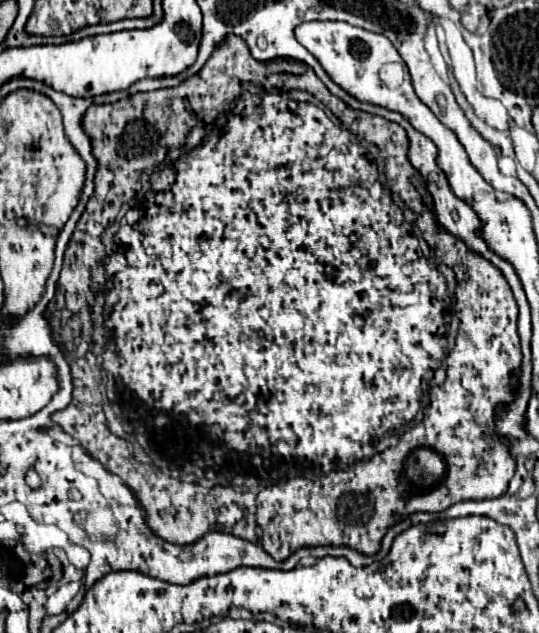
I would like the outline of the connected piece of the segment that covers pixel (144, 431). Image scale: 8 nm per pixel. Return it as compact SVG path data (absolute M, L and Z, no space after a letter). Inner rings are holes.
M230 35L230 37L226 37L226 43L222 43L222 45L220 45L220 47L218 47L218 49L216 49L216 51L214 51L214 55L212 55L212 57L210 57L210 61L208 61L208 63L206 63L206 65L204 65L204 67L202 67L202 69L200 69L200 73L196 73L196 75L194 75L194 77L190 77L190 79L188 79L188 81L186 81L186 83L182 83L182 85L178 85L178 87L176 87L176 89L162 89L162 91L152 91L152 93L138 93L138 95L134 95L134 97L126 97L126 101L118 101L118 103L114 103L114 105L92 105L92 107L90 107L90 109L88 109L88 111L86 111L86 115L84 115L84 119L82 119L82 125L84 125L84 129L86 129L86 133L88 133L88 137L90 137L90 141L92 141L92 153L93 153L93 155L94 155L94 157L96 157L96 161L98 161L98 177L96 177L96 191L94 191L94 197L92 197L92 199L90 199L90 201L88 201L88 205L86 205L86 213L84 213L84 215L82 215L82 217L80 217L80 221L78 221L78 225L76 225L76 231L74 231L74 235L72 235L72 239L70 239L70 245L68 245L68 251L66 251L66 255L64 255L64 267L62 267L62 273L60 273L60 281L58 281L58 287L60 287L60 289L62 289L62 291L64 291L64 297L66 297L66 303L65 303L65 308L66 308L66 309L68 309L68 310L70 310L70 311L71 311L71 309L81 309L81 310L80 310L80 313L79 313L79 312L78 312L78 314L77 314L77 315L78 315L78 316L79 316L79 318L80 318L80 321L81 321L81 323L82 323L82 327L83 327L83 328L82 328L82 333L84 333L84 334L83 334L83 337L85 337L85 340L86 340L86 339L87 339L87 340L88 340L88 341L89 341L89 342L92 342L92 343L93 343L93 344L96 344L96 345L99 345L99 347L100 347L100 346L103 346L103 329L104 329L104 326L103 326L103 314L104 314L104 315L106 315L106 313L105 313L105 306L106 306L106 300L105 300L105 299L108 299L108 317L106 317L106 323L104 323L104 325L106 325L106 327L110 327L110 331L112 331L112 333L114 333L114 341L112 341L112 345L110 345L110 347L108 347L108 351L106 351L106 353L104 353L104 363L102 363L102 369L104 369L104 371L106 371L106 375L108 375L108 391L112 391L112 393L114 393L114 397L116 397L116 399L114 399L114 403L116 403L116 407L120 407L120 413L122 413L122 415L120 415L120 417L124 417L124 413L126 413L126 417L124 417L124 423L128 423L128 425L132 425L132 427L134 427L134 431L132 431L132 433L134 433L134 435L136 435L136 439L138 439L138 443L140 443L140 445L142 445L142 447L144 447L144 449L146 449L146 451L148 451L148 455L150 455L150 461L152 461L152 465L138 465L138 463L136 463L136 461L134 461L134 455L132 455L132 447L130 447L130 445L128 445L128 441L126 441L126 439L122 439L122 437L118 437L118 435L114 435L114 433L112 433L112 431L110 431L110 429L108 429L108 423L106 423L106 417L104 417L104 409L102 409L102 405L104 405L104 397L102 397L102 393L100 393L100 385L102 385L102 373L100 373L100 371L90 371L90 369L88 369L88 371L86 371L86 369L78 369L78 367L76 367L76 369L72 369L72 371L74 371L74 401L72 401L72 403L70 403L70 407L68 407L68 409L64 409L64 411L58 411L58 413L54 413L54 423L56 423L56 425L60 425L60 427L62 427L62 429L64 429L64 431L66 431L66 433L68 433L68 435L72 435L72 437L74 437L74 439L78 439L78 441L80 441L80 443L82 443L82 447L84 447L84 449L86 449L86 451L88 451L88 453L90 453L90 455L92 455L92 457L94 457L94 459L96 459L96 461L100 461L100 463L102 463L102 465L104 465L104 467L106 467L106 469L108 469L108 471L110 471L110 473L114 473L114 475L118 475L118 477L120 477L120 479L122 479L122 481L124 481L124 483L128 483L128 487L130 487L130 489L132 489L132 491L134 491L134 495L136 495L136 497L138 497L138 501L140 501L140 505L142 505L142 511L144 511L144 513L146 513L146 521L148 521L148 525L150 525L150 529L152 529L152 531L154 531L154 533L156 533L156 535L158 535L158 537L162 537L162 539L164 539L164 541L170 541L170 543L174 543L174 545L192 545L192 543L196 543L196 541L198 541L198 539L202 539L202 537L204 537L204 535L206 535L206 533L208 533L208 531L224 531L224 533L230 533L230 535L234 535L234 537L240 537L240 539L246 539L246 541L250 541L250 543L254 543L254 545L260 545L260 547L262 547L262 549L266 549L266 553L270 553L270 555L272 555L272 557L274 557L274 559L276 559L276 561L284 561L284 559L288 559L288 557L290 557L290 555L292 555L292 553L294 553L294 551L298 551L298 549L302 549L302 547L324 547L324 545L334 545L334 547L340 547L340 545L346 545L346 547L352 547L352 549L356 549L356 551L358 551L358 553L362 553L362 555L374 555L374 553L376 553L376 551L378 551L378 549L380 549L380 541L382 541L382 537L384 537L384 533L386 533L386 531L388 531L388 529L390 529L390 527L392 527L392 525L394 525L394 523L398 523L398 521L400 521L400 519L402 519L402 517L404 517L404 515L406 515L406 513L408 513L408 515L410 515L410 513L416 513L416 511L444 511L444 509L448 509L448 507L450 507L450 505L454 505L454 503L460 503L460 501L470 501L470 499L472 499L472 501L482 501L482 499L494 499L494 497L500 497L500 495L502 495L502 493L506 493L506 489L508 489L508 483L510 483L510 479L512 479L512 475L514 475L514 469L516 469L516 465L514 465L514 459L512 459L512 457L510 457L510 451L508 451L508 447L506 447L506 445L504 445L504 443L500 443L500 441L498 441L498 437L496 437L496 435L494 435L494 433L492 433L492 431L494 431L494 411L496 411L496 407L498 407L498 405L502 405L502 403L510 403L510 401L512 401L512 399L514 399L514 385L516 385L516 379L514 379L514 377L512 377L512 373L514 373L514 371L516 371L516 369L518 369L518 365L520 365L520 361L522 361L522 353L520 353L520 339L518 339L518 331L516 331L516 317L518 317L518 307L516 307L516 301L514 301L514 297L512 297L512 291L510 291L510 287L508 287L508 283L506 283L506 279L504 279L504 277L502 277L502 273L500 273L500 271L498 271L498 269L496 269L496 267L494 267L494 265L490 265L490 263L486 263L486 259L482 259L482 257L478 257L478 255L474 255L474 253L470 253L470 251L468 251L468 249L466 249L466 247L464 247L464 245L462 245L462 241L458 241L458 239L456 239L456 237L450 237L450 235L448 235L448 233L446 233L446 231L442 231L442 229L436 229L436 223L434 223L434 215L432 215L432 211L430 211L430 209L428 209L428 207L426 207L426 209L424 209L424 211L422 211L422 213L418 213L418 217L416 217L416 221L414 221L414 225L416 225L416 227L418 227L418 229L420 229L420 231L422 231L422 237L424 237L424 239L426 239L426 243L428 243L428 245L430 245L430 251L432 251L432 259L434 259L434 261L436 261L436 263L444 263L444 265L448 265L448 267L450 267L450 269L452 269L452 271L454 271L454 273L456 273L456 291L454 291L454 295L456 295L456 315L458 315L458 319L460 319L460 329L458 329L458 327L459 327L459 324L458 324L458 321L457 321L457 319L456 319L456 317L455 317L455 316L454 316L454 315L453 315L453 317L452 317L452 320L451 320L451 322L450 322L450 305L454 305L454 295L452 295L452 291L450 291L450 289L448 289L448 285L446 285L446 279L444 279L444 275L442 275L442 273L440 273L440 271L438 271L438 269L436 269L436 263L434 263L434 261L428 261L428 259L426 259L426 257L424 257L424 255L422 255L422 251L420 251L420 245L418 245L418 239L416 239L416 237L414 237L414 235L412 235L412 225L410 225L410 223L406 223L406 221L404 221L404 217L402 217L402 211L400 211L400 209L398 209L398 205L396 205L396 203L394 203L394 201L392 201L392 195L390 195L390 191L388 191L388 189L386 189L386 187L384 187L384 185L382 185L382 181L380 181L380 171L378 171L378 169L376 169L376 165L374 165L374 163L372 163L372 161L370 161L370 159L368 159L368 157L366 157L366 155L368 155L368 151L366 151L366 147L364 147L364 145L362 145L362 143L360 143L360 139L358 139L358 137L362 137L362 139L364 139L364 141L366 141L366 113L364 113L364 111L354 111L354 109L350 109L350 107L348 107L348 105L344 105L344 103L340 103L340 101L338 101L338 99L336 99L336 97L334 97L334 103L332 103L332 105L334 105L334 107L332 107L332 105L328 105L328 107L330 107L330 109L332 109L332 113L334 113L334 115L336 115L336 117L338 117L338 119L340 119L340 121L342 121L342 123L340 123L340 125L338 125L338 123L334 123L334 121L332 121L332 119L328 119L328 115L326 115L326 113L324 113L324 111L322 111L322 109L320 109L320 107L316 107L316 105L312 105L312 103L300 103L300 101L292 101L292 99L290 99L290 95L288 95L288 93L282 93L282 91L272 91L272 93L266 93L266 95L250 95L250 93L251 93L251 94L260 94L260 93L261 93L261 92L262 92L262 91L261 91L261 87L255 87L255 86L254 86L254 85L264 85L264 83L266 83L266 77L268 77L268 73L266 73L266 65L262 65L262 63L258 63L258 61L254 61L254 57L252 57L252 55L250 55L250 49L248 49L248 45L246 45L246 41L244 41L244 39L240 39L240 37L234 37L234 35ZM242 83L245 83L245 84L244 84L244 85L243 85L243 88L245 88L245 91L244 91L244 93L242 93L242 99L240 99L240 103L238 103L238 105L236 105L236 107L234 107L234 109L232 109L232 113L230 113L230 123L228 123L228 121L229 121L229 117L228 117L228 116L227 116L227 115L225 115L225 114L220 114L220 113L224 113L224 111L228 111L228 107L230 107L230 105L232 105L232 103L234 103L234 97L238 97L238 95L240 95L240 89L242 89ZM227 123L228 123L228 129L226 129L226 133L220 133L220 131L212 131L212 133L210 133L210 135L208 135L208 137L206 137L206 135L207 135L207 133L206 133L206 131L205 131L205 130L206 130L206 128L204 128L204 127L208 127L208 129L212 129L212 127L214 127L214 125L216 125L216 124L217 124L217 126L220 126L220 127L221 127L221 128L223 128L223 129L225 129L225 127L226 127L226 125L227 125ZM184 139L185 139L185 145L190 145L190 150L192 150L192 151L190 151L190 153L186 153L186 155L184 155L184 157L182 157L182 159L180 159L180 161L178 161L178 163L176 163L176 171L174 171L174 167L172 167L172 165L168 165L168 167L166 167L166 169L162 169L162 171L158 171L158 167L160 167L160 163L168 163L168 161L170 161L170 159L168 159L168 156L169 156L169 158L172 158L172 162L176 162L176 161L177 161L177 160L178 160L178 159L179 159L179 157L180 157L180 156L181 156L181 154L182 154L182 153L181 153L181 151L180 151L180 149L178 149L178 147L182 147L182 145L184 145ZM140 179L141 179L141 183L142 183L142 193L143 193L143 195L145 195L145 194L147 194L147 193L148 193L148 192L150 192L150 191L151 191L151 184L150 184L150 179L152 179L152 193L148 193L148 195L146 195L146 197L142 197L142 207L140 207L140 209L130 209L130 206L127 206L127 203L126 203L126 199L124 199L124 195L126 195L126 191L128 191L128 195L130 195L130 197L132 197L132 195L134 195L134 197L136 197L136 195L138 195L138 191L140 191ZM103 267L106 267L106 269L108 269L108 279L110 279L110 283L108 283L108 297L106 297L106 298L105 298L105 296L106 296L106 295L104 295L104 297L103 297L103 295L100 295L100 296L97 296L97 297L96 297L96 295L98 295L98 287L96 287L96 283L95 283L95 282L96 282L96 280L103 280ZM446 345L448 345L448 349L449 349L449 350L450 350L450 353L448 353L448 355L446 355L446 363L448 363L448 367L450 367L450 373L448 373L448 377L446 377L446 381L444 381L444 383L442 383L442 385L438 385L438 387L434 387L434 389L432 389L432 391L430 391L430 381L432 381L432 377L434 377L434 371L436 371L436 369L438 369L438 367L440 367L440 361L442 361L442 357L444 357L444 349L446 349ZM182 361L190 361L190 369L192 369L192 373L190 373L190 371L188 371L188 367L186 367L186 365L182 365ZM420 411L422 411L422 415L424 415L424 417L422 417L422 419L414 419L414 417L416 417L416 415L418 415L418 413L420 413ZM474 411L488 411L488 431L490 431L490 435L492 435L492 439L490 439L490 441L492 441L492 445L488 445L488 441L486 441L486 437L484 437L484 425L480 425L480 423L478 423L478 419L476 419L476 417L474 417ZM142 413L150 413L150 417L166 417L166 421L156 421L156 425L154 425L154 421L150 421L150 417L146 417L146 419L144 419L144 421L142 421ZM198 417L200 417L200 419L202 419L202 421L206 421L206 427L196 427L196 423L198 423L198 421L196 421L196 419L198 419ZM178 425L182 425L182 429L186 429L186 433L188 433L188 437L186 437L186 433L178 433ZM418 447L428 447L428 449L432 449L432 451L436 451L436 453L438 453L438 455L440 455L440 457L442 457L442 459L444 459L444 463L446 463L446 477L444 477L444 479L442 479L442 483L440 483L440 485L438 485L438 487L436 487L436 489L434 489L434 493L426 493L426 495L402 495L402 493L404 493L404 491L400 491L400 473L402 473L402 465L404 465L404 459L406 459L406 455L408 455L408 453L410 453L410 451L414 451L414 449L418 449ZM366 477L390 477L390 481L366 481Z

